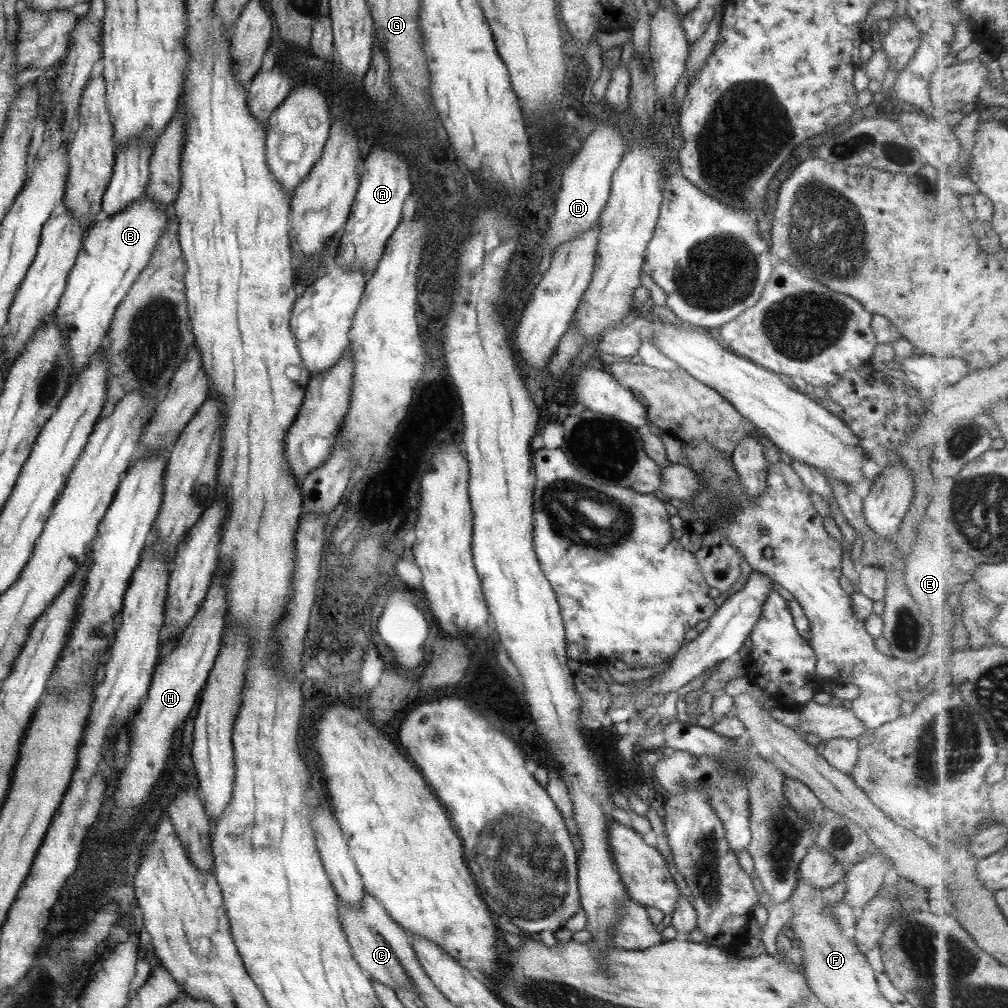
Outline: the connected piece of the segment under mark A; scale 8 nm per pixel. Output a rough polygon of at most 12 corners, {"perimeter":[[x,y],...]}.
{"perimeter":[[383,146],[362,160],[333,265],[369,278],[400,226],[407,162]]}

